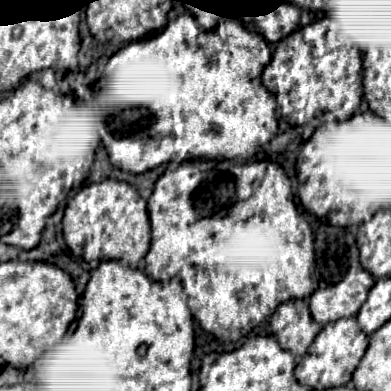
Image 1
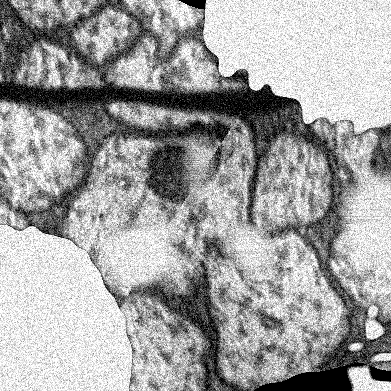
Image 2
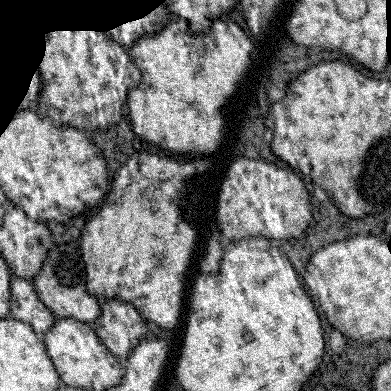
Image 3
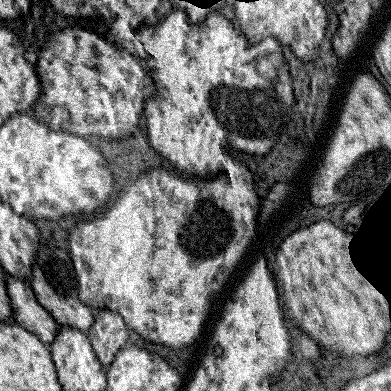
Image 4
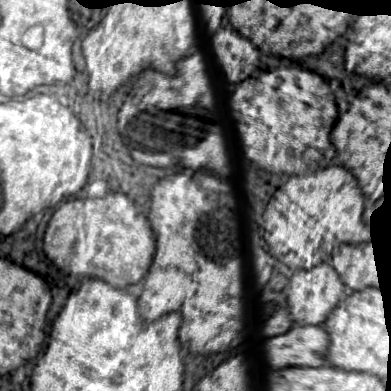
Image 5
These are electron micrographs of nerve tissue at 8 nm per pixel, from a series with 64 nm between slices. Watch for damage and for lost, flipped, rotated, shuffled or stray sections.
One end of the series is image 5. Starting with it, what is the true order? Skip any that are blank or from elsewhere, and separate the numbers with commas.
5, 4, 3, 2, 1

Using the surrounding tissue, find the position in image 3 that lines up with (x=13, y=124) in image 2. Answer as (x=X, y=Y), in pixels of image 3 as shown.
(x=35, y=140)

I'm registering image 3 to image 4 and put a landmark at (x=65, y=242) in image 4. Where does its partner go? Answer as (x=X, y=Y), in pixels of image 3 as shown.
(x=75, y=240)

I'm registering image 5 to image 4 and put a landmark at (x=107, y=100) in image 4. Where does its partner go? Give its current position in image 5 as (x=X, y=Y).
(x=272, y=129)

